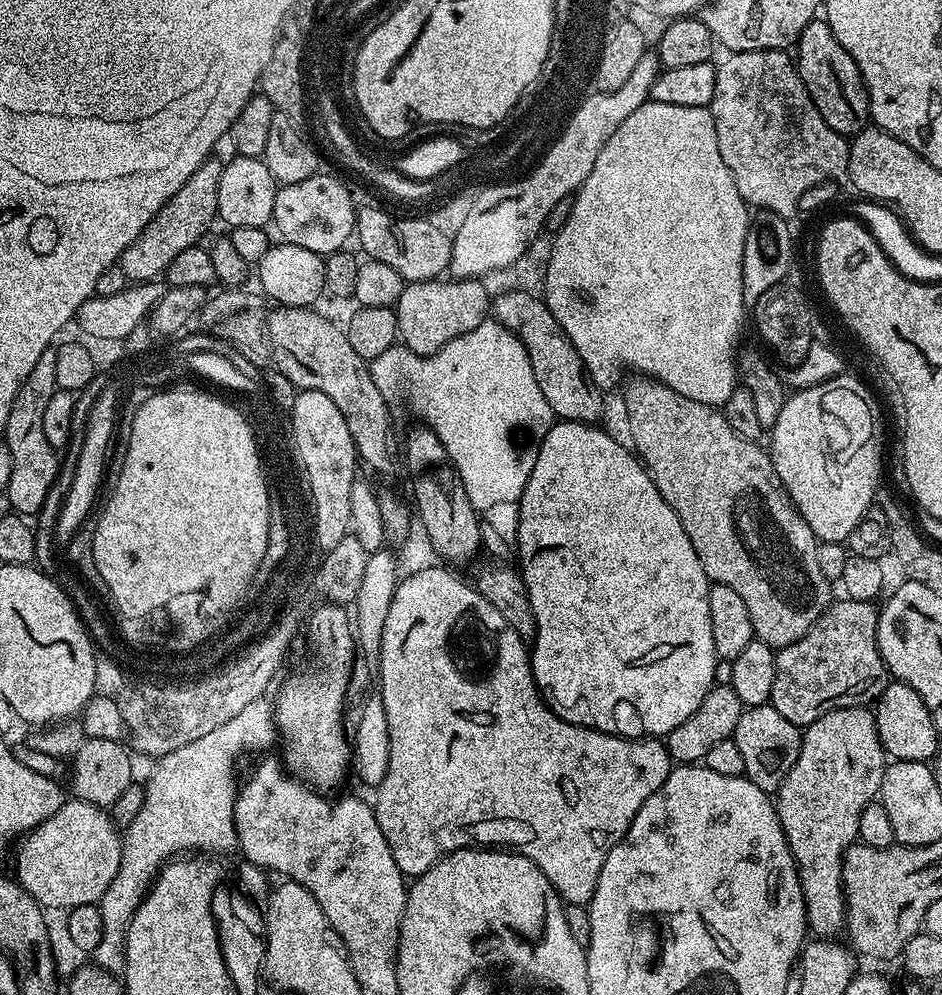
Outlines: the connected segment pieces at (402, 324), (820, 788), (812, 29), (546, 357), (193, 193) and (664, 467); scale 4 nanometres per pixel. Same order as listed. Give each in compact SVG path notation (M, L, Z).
M437 278L422 282L405 283L402 294L395 304L398 336L403 347L419 356L433 356L446 342L462 334L470 334L474 326L489 319L485 309L485 299L490 293L479 279L457 280L455 278Z
M868 706L835 708L803 729L798 762L790 766L790 774L786 774L774 793L776 813L782 822L790 854L794 854L798 882L804 895L808 931L813 937L836 938L839 932L841 935L845 931L844 855L851 844L857 843L858 818L862 818L862 810L866 810L866 806L879 797L885 767L886 753L878 738L875 711Z
M817 18L808 23L797 40L794 52L799 76L826 124L845 138L850 138L867 127L871 112L864 80L853 58L834 38L828 22Z
M532 290L523 295L505 296L499 303L494 302L491 315L524 343L530 366L534 366L534 379L538 381L546 402L550 402L553 417L596 424L604 408L605 393L590 378L582 358L578 358L578 350L574 350L570 338L566 338L562 326L558 326L558 318L550 314L543 299L537 293L535 296Z
M208 159L202 167L194 170L194 174L190 174L190 178L186 178L186 186L182 186L182 190L178 190L178 194L174 194L174 198L170 198L162 210L158 210L146 230L134 238L132 245L121 254L118 261L129 281L155 281L163 277L170 262L174 262L182 250L195 248L203 241L200 239L203 238L204 231L211 226L212 219L215 221L218 216L218 182L222 178L223 169L221 161Z
M632 379L636 380L630 381L624 388L624 412L628 415L628 432L632 435L631 447L640 457L648 473L652 475L654 486L658 486L662 498L666 498L670 510L674 510L674 514L678 514L678 518L690 538L690 546L694 546L694 554L698 554L698 562L702 562L702 570L708 575L712 584L732 587L741 596L742 602L746 602L746 610L750 610L750 622L754 626L755 639L766 642L771 648L777 650L798 642L798 638L805 636L810 630L810 626L814 626L818 617L828 609L829 604L833 603L833 585L818 567L818 541L814 530L810 530L806 518L802 518L802 514L794 506L790 494L782 486L772 465L771 455L765 449L763 452L757 441L742 438L734 430L730 430L730 422L726 422L723 411L719 407L694 402L694 398L686 398L686 394L678 394L674 390L670 390L659 380Z

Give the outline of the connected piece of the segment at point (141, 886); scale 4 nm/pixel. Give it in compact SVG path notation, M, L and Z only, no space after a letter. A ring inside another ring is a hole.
M261 698L248 703L235 718L210 730L186 746L178 746L170 754L159 757L152 768L152 777L144 784L144 801L138 818L123 829L122 862L110 890L102 894L102 942L98 942L94 960L113 974L124 970L124 939L130 922L152 887L153 880L165 864L177 854L216 854L237 847L234 808L238 791L236 759L243 752L256 752L278 736L274 704Z

